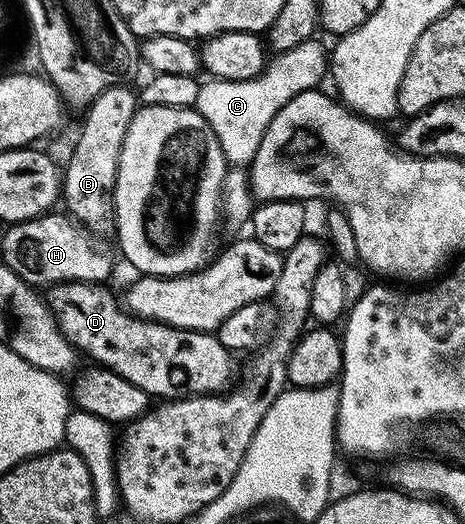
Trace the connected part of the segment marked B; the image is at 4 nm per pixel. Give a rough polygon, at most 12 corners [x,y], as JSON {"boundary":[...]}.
{"boundary":[[121,84],[87,107],[62,166],[67,213],[116,232],[116,171],[138,94]]}

